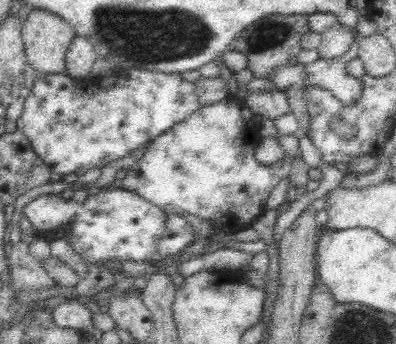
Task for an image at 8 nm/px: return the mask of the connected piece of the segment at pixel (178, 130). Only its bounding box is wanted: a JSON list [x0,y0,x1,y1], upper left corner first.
[121,101,291,234]

